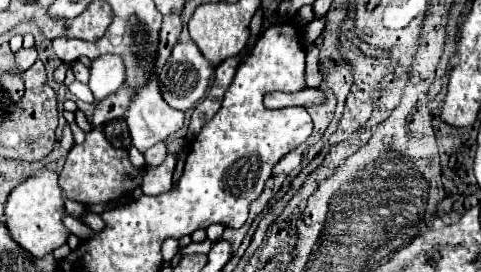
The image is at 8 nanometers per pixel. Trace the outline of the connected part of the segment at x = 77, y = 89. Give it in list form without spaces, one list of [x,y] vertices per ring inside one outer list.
[[[73,82],[73,84],[69,86],[69,92],[71,92],[77,100],[81,100],[81,102],[87,102],[87,104],[93,104],[93,102],[95,102],[95,96],[93,96],[93,92],[89,90],[87,84]]]

